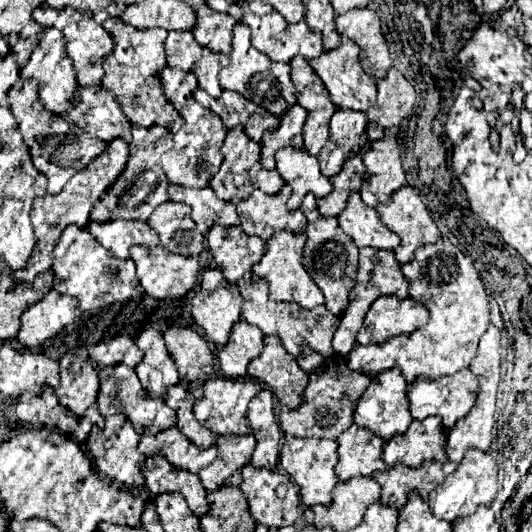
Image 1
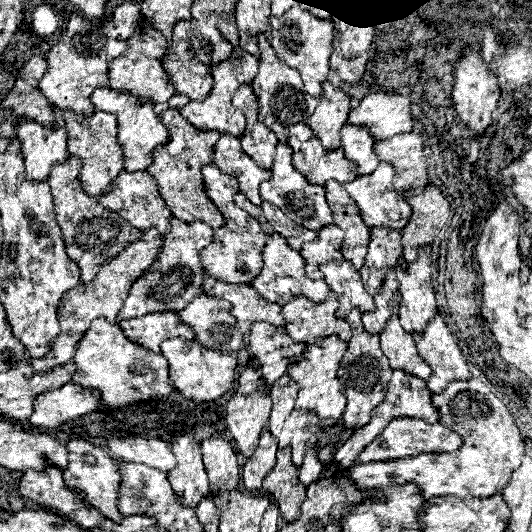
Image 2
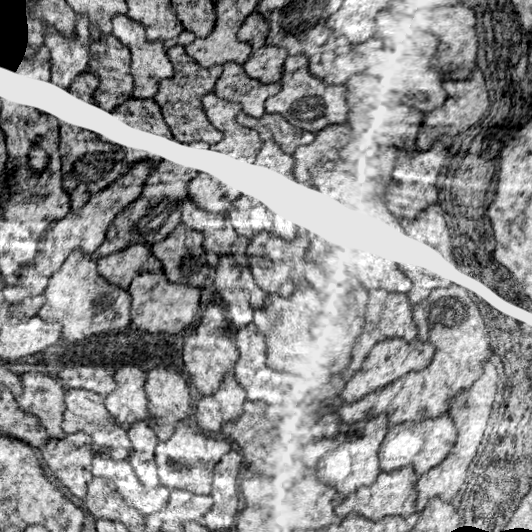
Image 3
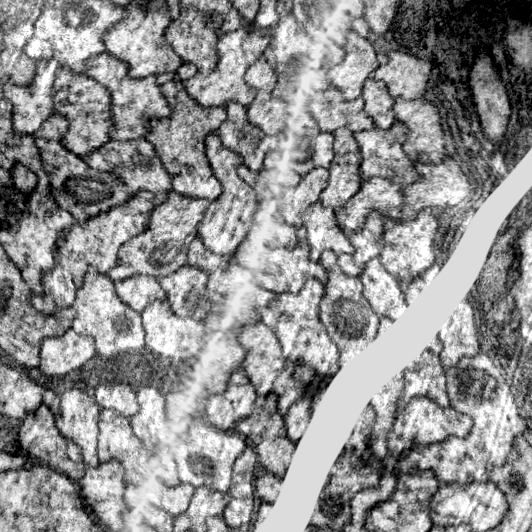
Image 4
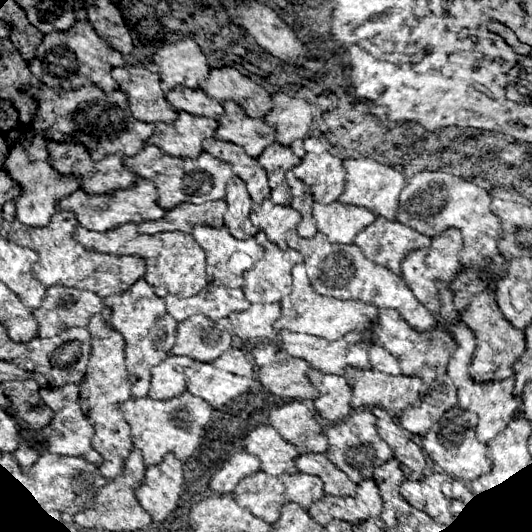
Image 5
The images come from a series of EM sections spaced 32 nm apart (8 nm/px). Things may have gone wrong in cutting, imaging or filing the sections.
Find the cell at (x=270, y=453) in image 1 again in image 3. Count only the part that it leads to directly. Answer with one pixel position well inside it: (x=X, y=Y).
(x=220, y=518)

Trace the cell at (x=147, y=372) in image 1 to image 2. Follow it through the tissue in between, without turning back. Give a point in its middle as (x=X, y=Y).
(x=190, y=481)

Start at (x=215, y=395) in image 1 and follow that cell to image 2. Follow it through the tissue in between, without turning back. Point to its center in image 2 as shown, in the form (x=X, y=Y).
(x=241, y=525)

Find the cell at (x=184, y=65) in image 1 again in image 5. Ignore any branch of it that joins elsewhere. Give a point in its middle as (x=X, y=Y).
(x=99, y=213)

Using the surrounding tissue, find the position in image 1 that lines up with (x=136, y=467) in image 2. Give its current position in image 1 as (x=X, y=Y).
(x=109, y=366)

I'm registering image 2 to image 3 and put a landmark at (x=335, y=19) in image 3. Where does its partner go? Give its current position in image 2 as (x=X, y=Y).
(x=312, y=121)

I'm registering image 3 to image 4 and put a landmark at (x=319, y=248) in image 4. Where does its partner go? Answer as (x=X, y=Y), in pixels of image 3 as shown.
(x=320, y=245)

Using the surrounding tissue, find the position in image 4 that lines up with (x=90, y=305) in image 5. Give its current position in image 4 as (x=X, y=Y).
(x=153, y=181)

